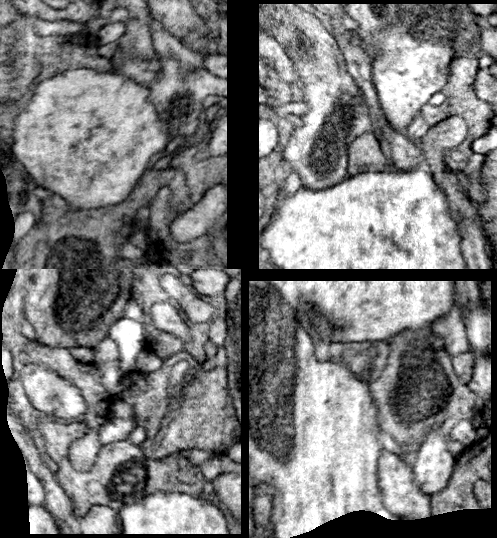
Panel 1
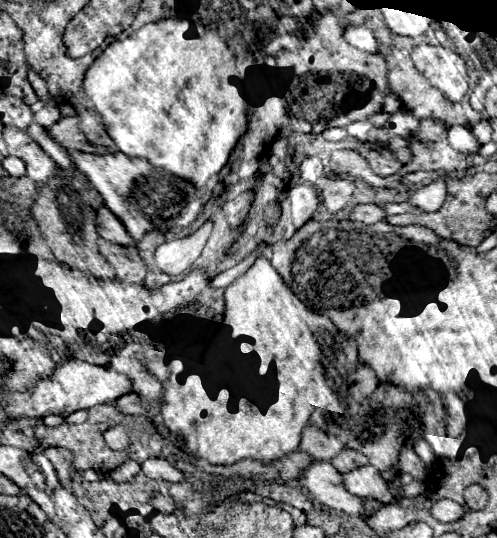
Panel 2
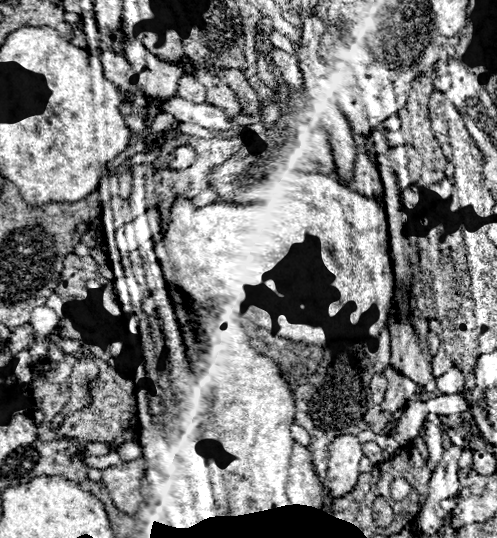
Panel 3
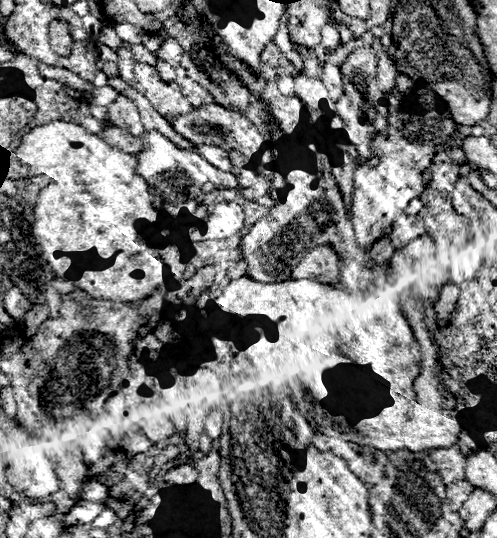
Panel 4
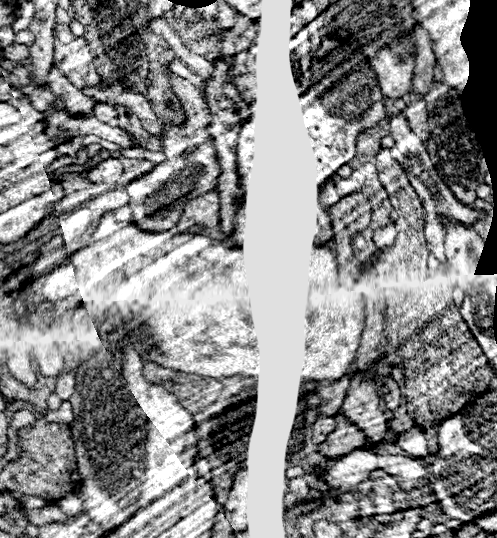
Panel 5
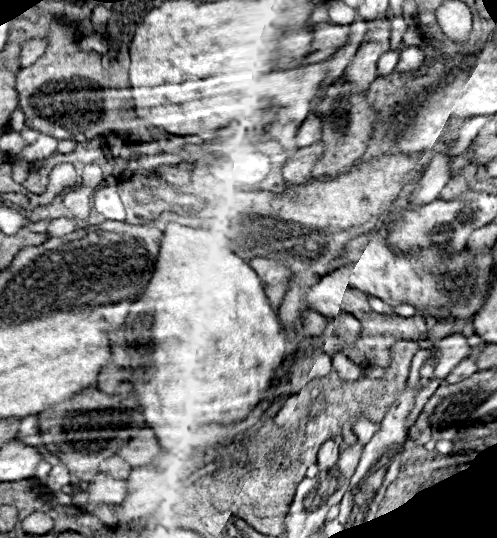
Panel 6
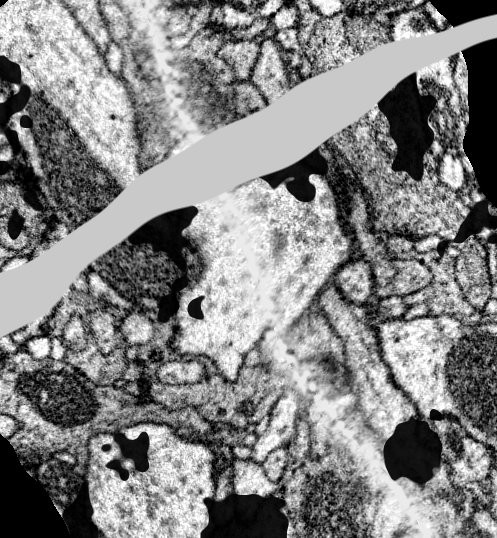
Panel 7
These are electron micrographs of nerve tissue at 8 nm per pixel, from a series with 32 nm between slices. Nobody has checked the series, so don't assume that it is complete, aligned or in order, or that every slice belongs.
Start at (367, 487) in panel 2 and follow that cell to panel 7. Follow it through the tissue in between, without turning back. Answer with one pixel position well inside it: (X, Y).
(243, 56)

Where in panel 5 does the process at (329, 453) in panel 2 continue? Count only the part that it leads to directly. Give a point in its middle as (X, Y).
(334, 393)

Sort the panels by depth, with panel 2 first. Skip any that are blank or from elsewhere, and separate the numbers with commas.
2, 6, 4, 1, 5, 3, 7

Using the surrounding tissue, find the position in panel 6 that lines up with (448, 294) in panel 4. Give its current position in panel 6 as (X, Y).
(323, 364)

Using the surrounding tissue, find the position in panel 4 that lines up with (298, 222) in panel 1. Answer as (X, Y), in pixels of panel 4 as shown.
(235, 302)

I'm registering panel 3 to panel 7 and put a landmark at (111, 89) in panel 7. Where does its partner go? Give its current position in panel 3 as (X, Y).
(277, 412)

